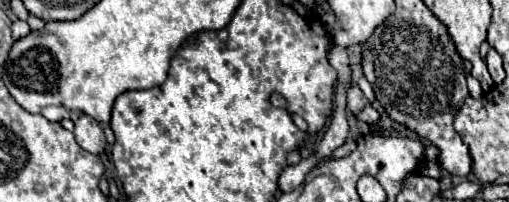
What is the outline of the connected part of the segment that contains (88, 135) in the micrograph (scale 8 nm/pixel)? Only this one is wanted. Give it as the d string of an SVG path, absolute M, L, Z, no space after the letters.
M80 116L80 118L76 120L76 130L74 130L74 134L76 134L78 144L80 144L84 150L94 152L94 154L104 152L106 136L104 136L100 124L98 124L94 118L90 118L90 116Z

